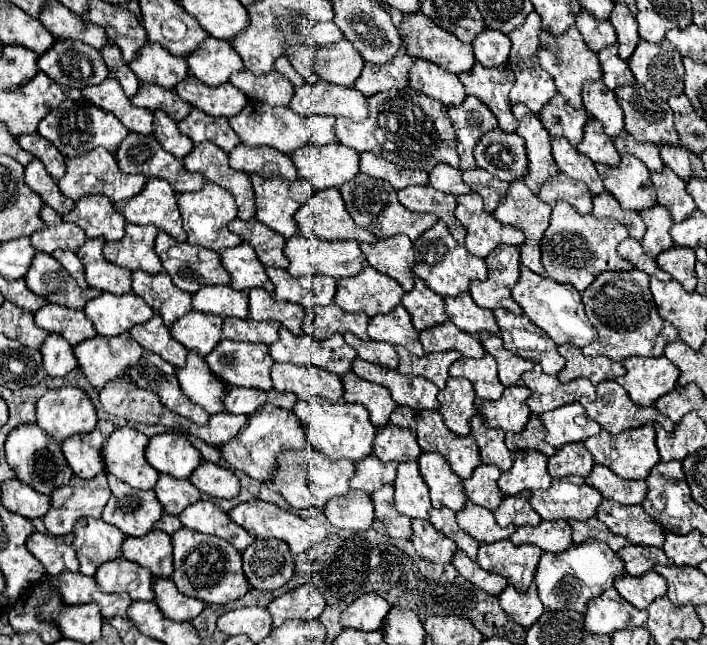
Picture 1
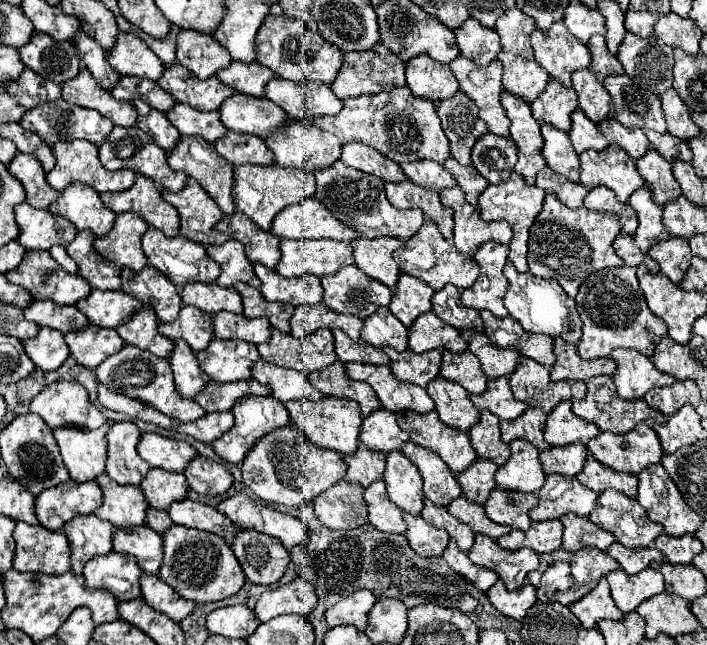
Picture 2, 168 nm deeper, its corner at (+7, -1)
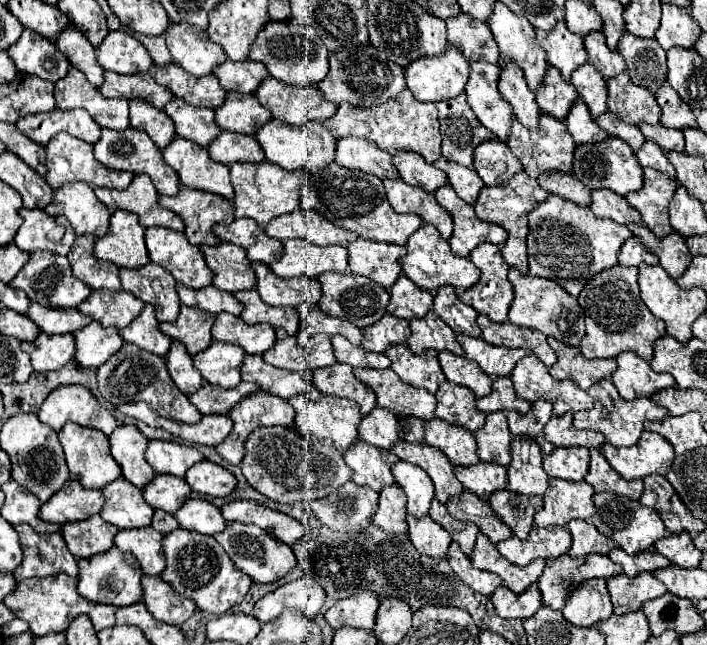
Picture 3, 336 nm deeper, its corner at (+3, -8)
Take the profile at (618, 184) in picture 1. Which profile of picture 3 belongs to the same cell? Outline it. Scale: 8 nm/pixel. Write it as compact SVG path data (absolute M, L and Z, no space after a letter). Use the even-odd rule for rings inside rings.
M608 137L606 141L594 143L594 145L578 145L574 151L574 175L592 191L610 189L624 197L628 193L640 191L642 181L644 181L644 171L638 163L636 155L628 147L628 143L624 143L622 139L616 139L616 137Z

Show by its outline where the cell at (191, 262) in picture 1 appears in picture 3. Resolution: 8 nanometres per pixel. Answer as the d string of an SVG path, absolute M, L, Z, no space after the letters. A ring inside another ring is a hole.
M150 227L146 229L146 247L150 261L170 271L186 287L202 289L212 283L214 273L206 265L202 251L190 245L184 233Z

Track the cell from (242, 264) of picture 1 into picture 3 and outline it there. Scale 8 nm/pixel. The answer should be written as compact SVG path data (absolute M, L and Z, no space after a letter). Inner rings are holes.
M222 243L218 247L200 245L208 267L214 271L214 285L222 291L236 293L242 289L256 287L256 275L252 263L246 259L242 247L232 243Z

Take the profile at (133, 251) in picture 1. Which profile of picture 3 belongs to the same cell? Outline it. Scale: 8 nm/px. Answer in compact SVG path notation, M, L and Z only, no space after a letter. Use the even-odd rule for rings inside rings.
M116 209L110 217L110 231L94 245L94 255L102 261L116 263L118 267L138 269L146 263L148 251L144 245L144 227L130 211Z

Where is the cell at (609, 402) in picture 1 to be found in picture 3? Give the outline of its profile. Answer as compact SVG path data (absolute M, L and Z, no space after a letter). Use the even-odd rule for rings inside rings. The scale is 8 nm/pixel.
M600 381L590 387L588 391L594 399L594 407L590 411L578 411L574 413L574 427L576 429L594 429L600 431L608 443L616 447L630 447L636 445L640 439L640 433L644 431L644 421L660 421L662 417L668 415L666 409L654 405L650 399L634 399L634 401L624 401L612 381Z

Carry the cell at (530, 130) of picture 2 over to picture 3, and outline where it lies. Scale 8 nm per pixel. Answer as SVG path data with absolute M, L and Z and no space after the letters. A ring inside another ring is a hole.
M504 63L502 73L500 73L500 83L498 83L500 95L512 105L514 115L524 127L538 127L540 119L540 107L536 105L534 93L526 87L522 71L514 63Z

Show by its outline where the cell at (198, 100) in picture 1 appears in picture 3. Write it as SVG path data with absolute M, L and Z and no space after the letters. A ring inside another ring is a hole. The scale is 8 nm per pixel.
M170 63L166 67L156 67L154 79L166 85L176 97L184 99L194 107L218 109L226 99L226 91L220 87L214 75L194 77L176 63Z

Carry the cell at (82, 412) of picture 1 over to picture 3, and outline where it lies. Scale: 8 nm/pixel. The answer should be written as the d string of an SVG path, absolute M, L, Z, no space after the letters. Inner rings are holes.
M62 385L56 387L38 411L38 419L60 431L68 421L78 423L82 427L98 429L104 435L110 435L118 423L108 409L104 409L96 397L82 385Z

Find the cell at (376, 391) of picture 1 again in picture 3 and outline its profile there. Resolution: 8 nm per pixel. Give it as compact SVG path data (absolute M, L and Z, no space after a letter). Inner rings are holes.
M334 363L330 367L314 369L312 373L314 373L314 387L322 395L336 395L336 397L352 399L360 405L362 415L368 415L376 407L376 393L354 377L350 365Z

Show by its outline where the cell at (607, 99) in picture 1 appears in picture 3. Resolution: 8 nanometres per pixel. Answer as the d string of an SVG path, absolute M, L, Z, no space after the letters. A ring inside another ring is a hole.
M584 63L580 65L574 73L572 73L572 85L576 87L580 99L588 105L590 115L596 119L598 115L608 111L606 99L608 99L608 91L606 91L606 83L600 77L600 73L590 65Z

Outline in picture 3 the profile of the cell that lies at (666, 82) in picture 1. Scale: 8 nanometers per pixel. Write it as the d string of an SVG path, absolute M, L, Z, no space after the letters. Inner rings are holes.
M624 33L618 43L618 51L636 85L654 93L666 83L666 51L656 39L638 39L632 33Z

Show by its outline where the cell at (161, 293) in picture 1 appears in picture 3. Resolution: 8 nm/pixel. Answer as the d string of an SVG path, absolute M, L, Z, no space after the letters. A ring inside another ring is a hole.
M148 263L140 269L122 269L120 281L122 289L154 305L158 323L174 323L174 319L178 319L180 299L176 293L176 279L160 265Z

